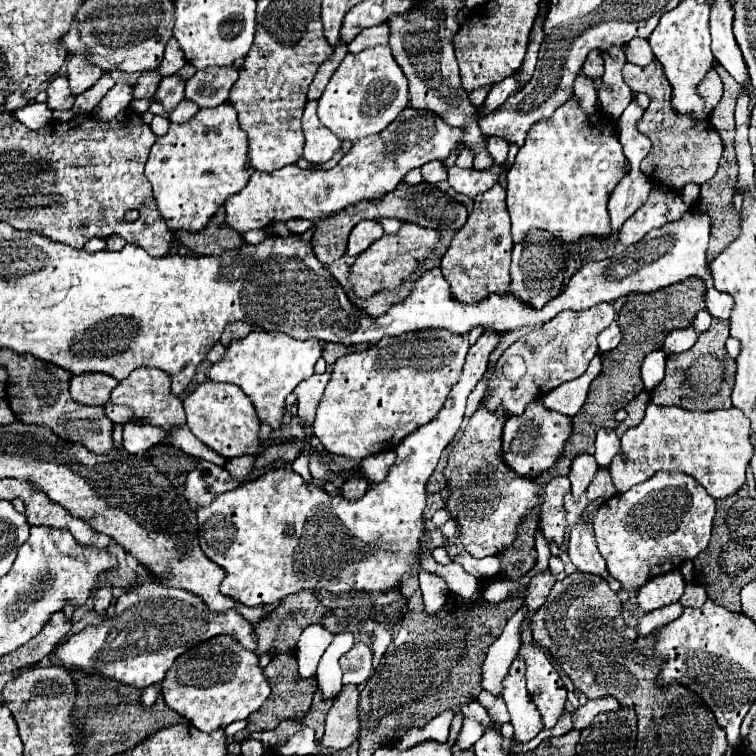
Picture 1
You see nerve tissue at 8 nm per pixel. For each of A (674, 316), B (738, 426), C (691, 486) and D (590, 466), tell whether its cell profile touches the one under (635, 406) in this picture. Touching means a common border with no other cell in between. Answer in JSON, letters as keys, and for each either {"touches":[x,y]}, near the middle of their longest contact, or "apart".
{"A":{"touches":[633,398]},"B":{"touches":[639,422]},"C":"apart","D":"apart"}

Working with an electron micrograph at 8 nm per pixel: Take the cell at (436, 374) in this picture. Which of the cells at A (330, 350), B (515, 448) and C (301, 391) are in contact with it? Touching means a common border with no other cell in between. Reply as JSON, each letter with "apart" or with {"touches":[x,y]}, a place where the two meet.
{"A":{"touches":[350,353]},"B":"apart","C":{"touches":[321,398]}}

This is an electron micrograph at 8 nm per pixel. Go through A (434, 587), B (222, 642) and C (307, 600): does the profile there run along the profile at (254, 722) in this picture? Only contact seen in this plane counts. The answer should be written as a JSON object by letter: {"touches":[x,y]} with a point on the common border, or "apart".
{"A":"apart","B":{"touches":[267,696]},"C":{"touches":[283,652]}}

